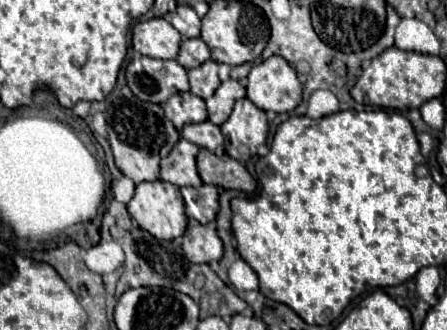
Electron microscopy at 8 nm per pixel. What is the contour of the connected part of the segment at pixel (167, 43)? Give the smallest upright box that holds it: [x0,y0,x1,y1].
[133,17,181,59]

